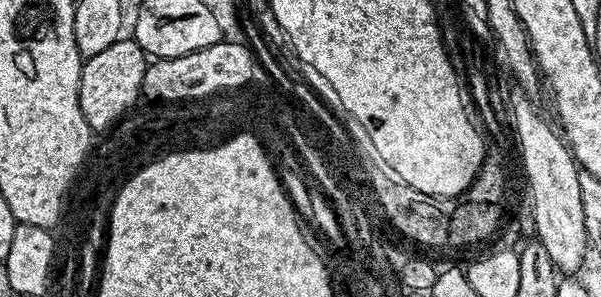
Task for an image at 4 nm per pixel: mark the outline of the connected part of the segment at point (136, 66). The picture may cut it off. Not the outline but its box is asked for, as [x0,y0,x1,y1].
[78,39,147,130]

